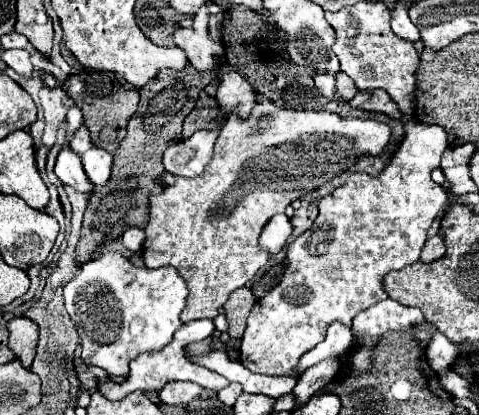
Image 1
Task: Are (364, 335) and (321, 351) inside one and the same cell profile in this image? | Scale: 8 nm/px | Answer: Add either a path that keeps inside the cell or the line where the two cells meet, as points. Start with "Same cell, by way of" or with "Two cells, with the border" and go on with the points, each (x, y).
Two cells, with the border (350, 327), (350, 329), (352, 330), (352, 335), (354, 336), (353, 348), (351, 348), (350, 352)

